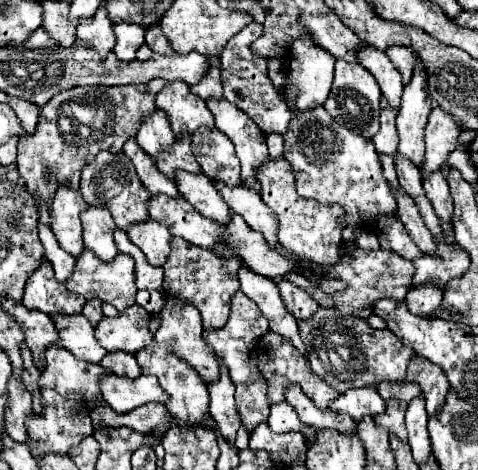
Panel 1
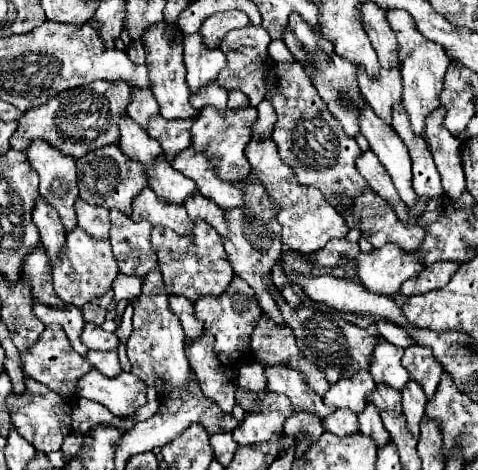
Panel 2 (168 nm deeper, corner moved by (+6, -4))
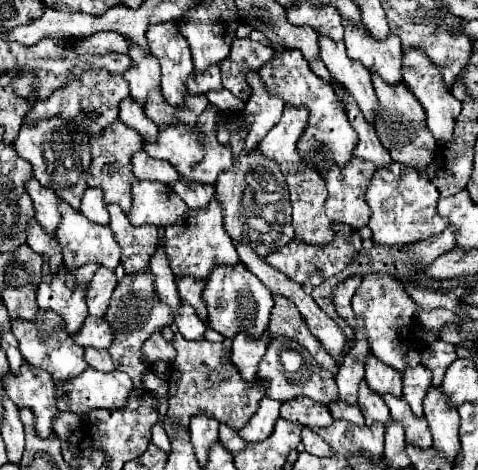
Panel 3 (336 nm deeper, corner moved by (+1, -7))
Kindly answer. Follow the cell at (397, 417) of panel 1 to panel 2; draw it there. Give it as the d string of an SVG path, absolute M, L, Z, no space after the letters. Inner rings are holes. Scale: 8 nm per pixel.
M377 384L375 392L369 394L369 400L377 406L377 410L393 410L401 412L401 392L389 388L387 384Z

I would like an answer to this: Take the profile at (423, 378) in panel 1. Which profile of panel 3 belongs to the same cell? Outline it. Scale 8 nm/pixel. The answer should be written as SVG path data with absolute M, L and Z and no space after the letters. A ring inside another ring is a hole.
M438 339L422 351L422 365L432 371L432 385L438 387L444 379L444 373L452 361L456 361L454 345Z

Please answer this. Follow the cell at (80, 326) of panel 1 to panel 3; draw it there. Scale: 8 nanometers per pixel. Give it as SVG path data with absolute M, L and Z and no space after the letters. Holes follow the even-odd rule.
M44 263L42 283L38 285L38 291L36 291L38 305L44 311L46 309L56 311L66 321L66 329L70 331L70 335L76 335L88 317L86 285L94 277L96 269L98 269L96 263L88 263L86 267L80 267L76 271L76 275L78 275L78 283L82 283L82 287L76 287L74 291L70 291L66 287L66 271L62 269L58 275L50 275L50 269Z

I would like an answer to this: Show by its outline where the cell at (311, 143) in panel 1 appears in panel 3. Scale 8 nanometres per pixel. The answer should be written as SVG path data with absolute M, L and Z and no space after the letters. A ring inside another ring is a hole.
M298 51L276 53L274 59L266 63L262 71L258 71L258 75L262 77L268 93L278 95L284 103L292 107L308 109L308 125L302 137L298 139L298 155L302 157L304 163L312 165L314 171L324 173L328 167L338 165L338 163L346 165L352 159L352 151L358 143L358 135L348 123L346 111L342 103L336 99L334 89L324 79L312 73L310 65L306 63L306 59L302 59L302 55L298 55Z

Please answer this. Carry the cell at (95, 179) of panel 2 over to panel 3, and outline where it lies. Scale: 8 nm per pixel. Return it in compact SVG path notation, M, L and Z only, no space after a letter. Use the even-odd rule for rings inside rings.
M122 121L114 123L114 127L110 127L110 131L106 131L106 135L98 135L90 139L90 147L92 147L92 163L88 169L88 187L100 187L104 191L104 201L106 203L116 203L122 207L124 213L128 213L132 209L132 181L134 181L134 173L132 173L132 155L140 149L144 149L142 139L138 139L134 135L134 131L130 131Z

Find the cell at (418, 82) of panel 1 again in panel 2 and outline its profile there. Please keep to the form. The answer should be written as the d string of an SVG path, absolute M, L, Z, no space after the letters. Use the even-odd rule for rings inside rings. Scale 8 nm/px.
M393 10L387 12L387 20L391 24L391 30L397 36L397 48L399 48L399 60L401 60L401 76L403 76L403 106L411 118L411 126L415 134L425 132L425 118L429 112L433 112L441 102L441 88L443 88L443 76L451 64L451 58L447 56L445 48L439 44L433 44L431 40L425 40L419 32L417 26L413 24L413 18L409 12Z

